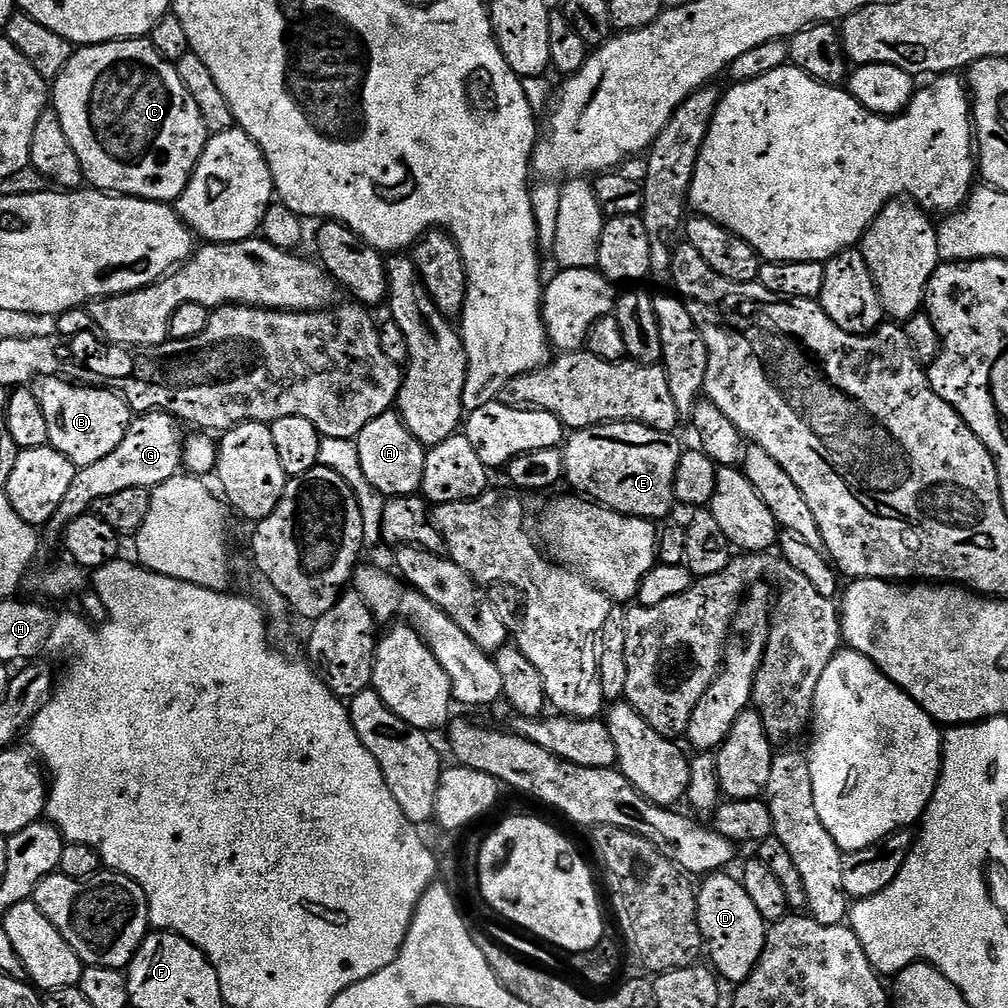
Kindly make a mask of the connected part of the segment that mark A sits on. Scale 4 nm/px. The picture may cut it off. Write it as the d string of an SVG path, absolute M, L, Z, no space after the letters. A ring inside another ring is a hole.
M389 410L366 422L356 436L355 443L358 450L362 472L376 492L385 498L390 496L415 496L422 486L422 470L426 466L425 445L410 434L404 425L399 411Z

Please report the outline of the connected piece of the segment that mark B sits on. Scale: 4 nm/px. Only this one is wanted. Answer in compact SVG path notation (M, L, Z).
M59 375L45 376L35 381L34 391L38 406L42 406L42 414L46 414L49 445L66 454L66 458L70 458L77 468L85 468L98 462L98 458L110 454L110 450L122 442L126 430L132 424L134 413L120 393L109 392L103 386L85 386L72 382Z

